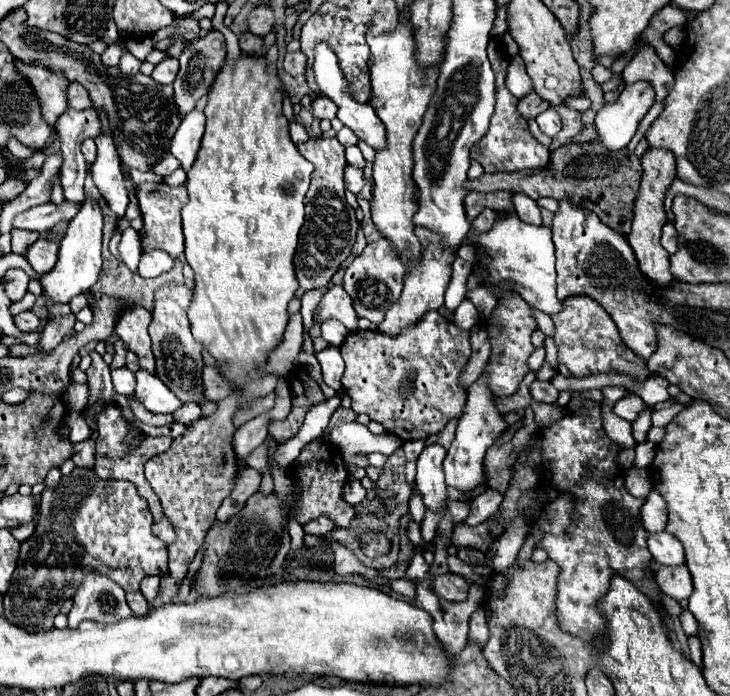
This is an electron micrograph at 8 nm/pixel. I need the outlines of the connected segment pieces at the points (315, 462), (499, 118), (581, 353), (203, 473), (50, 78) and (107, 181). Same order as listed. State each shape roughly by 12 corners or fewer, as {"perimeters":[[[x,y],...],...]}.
{"perimeters":[[[339,407],[325,435],[295,461],[301,525],[327,516],[347,529],[355,517],[343,499],[349,477],[329,431],[355,421],[353,409]],[[491,37],[497,79],[489,129],[471,149],[485,173],[545,167],[549,149],[527,129],[505,85],[509,57]],[[587,295],[551,315],[557,363],[573,377],[651,377]],[[235,397],[145,463],[181,581],[231,495]],[[17,61],[39,95],[45,121],[67,109],[63,75]],[[109,133],[91,165],[95,187],[117,217],[129,199],[119,155]]]}

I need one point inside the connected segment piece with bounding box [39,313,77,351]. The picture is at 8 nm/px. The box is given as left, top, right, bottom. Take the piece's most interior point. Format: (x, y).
(57, 328)

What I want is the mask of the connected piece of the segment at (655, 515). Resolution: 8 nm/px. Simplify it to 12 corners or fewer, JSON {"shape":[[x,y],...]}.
{"shape":[[651,489],[641,507],[641,523],[649,533],[665,529],[665,499]]}

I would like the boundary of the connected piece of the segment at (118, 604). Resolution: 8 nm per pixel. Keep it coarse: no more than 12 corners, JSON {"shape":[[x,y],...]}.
{"shape":[[89,571],[73,597],[69,627],[113,623],[133,611],[123,587]]}

